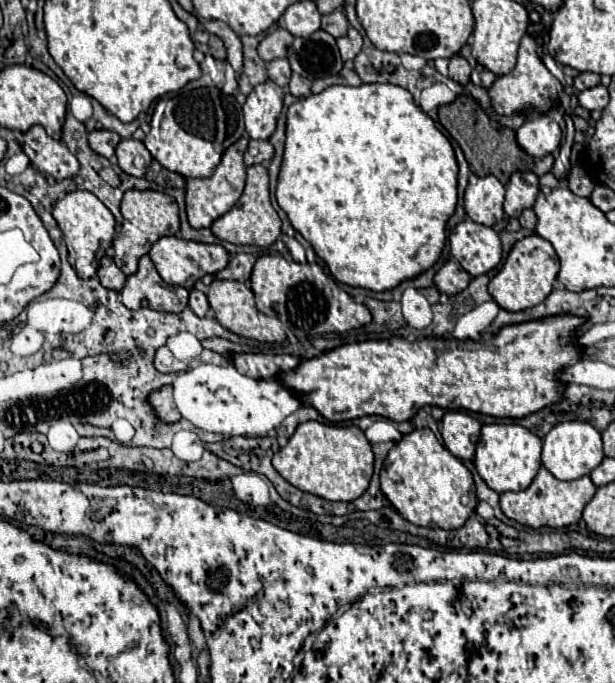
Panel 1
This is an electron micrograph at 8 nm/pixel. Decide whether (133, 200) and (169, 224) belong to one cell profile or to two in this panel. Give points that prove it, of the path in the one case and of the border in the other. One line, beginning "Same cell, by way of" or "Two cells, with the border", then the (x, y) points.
Same cell, by way of (153, 213)

